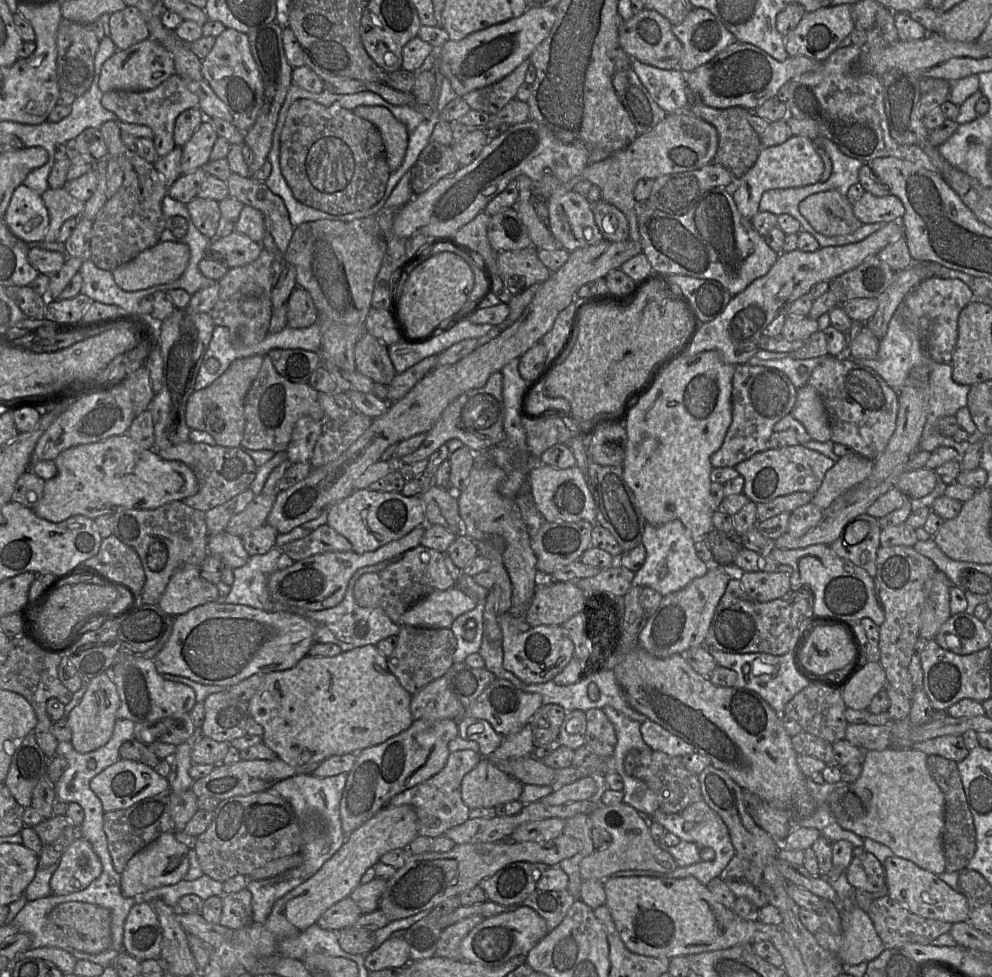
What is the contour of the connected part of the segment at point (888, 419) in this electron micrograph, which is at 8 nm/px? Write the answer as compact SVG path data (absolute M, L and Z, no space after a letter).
M827 354L820 357L824 357L824 360L812 371L807 385L816 389L823 400L831 429L830 440L847 446L864 458L875 460L884 451L895 431L898 392L892 389L873 369L856 364L849 355L831 356Z

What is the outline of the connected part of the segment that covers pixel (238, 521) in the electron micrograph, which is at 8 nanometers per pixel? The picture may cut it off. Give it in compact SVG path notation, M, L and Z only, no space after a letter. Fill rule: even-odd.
M259 494L239 514L232 517L226 527L228 533L241 537L251 529L263 526L276 501L276 495Z

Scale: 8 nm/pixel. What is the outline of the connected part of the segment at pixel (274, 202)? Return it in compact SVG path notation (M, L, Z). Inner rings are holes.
M232 173L226 180L229 197L253 207L263 214L265 235L261 242L264 249L283 260L293 235L289 214L282 198L274 194L264 182Z

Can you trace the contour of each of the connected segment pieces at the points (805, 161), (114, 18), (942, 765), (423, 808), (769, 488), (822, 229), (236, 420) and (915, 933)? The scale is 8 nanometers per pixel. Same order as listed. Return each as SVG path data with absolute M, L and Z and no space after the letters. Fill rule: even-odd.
M792 135L786 142L762 147L755 164L739 178L739 187L733 194L736 206L742 216L750 220L759 210L762 194L772 189L804 187L820 181L824 163L814 149L813 140Z
M133 6L113 13L109 21L108 36L117 50L125 50L130 46L150 38L150 31L141 12Z
M929 755L927 767L945 796L945 823L943 828L943 850L945 872L960 872L967 868L976 851L976 829L969 809L957 762L938 755Z
M473 750L450 752L444 768L427 779L392 797L389 806L409 805L417 815L418 835L435 838L444 835L451 827L460 825L469 819L469 807L461 797L461 783L464 776L481 760L482 756Z
M798 444L780 449L769 448L754 454L734 468L744 478L743 493L750 501L758 504L767 503L777 497L795 492L816 493L823 482L826 472L834 464L835 462L825 455Z
M836 190L808 196L799 204L799 211L816 232L826 237L851 234L863 225L853 213L853 202Z
M261 355L235 360L210 386L194 391L186 405L185 419L188 427L207 432L219 446L241 447L245 429L245 398L262 367L263 360L264 356Z
M888 894L874 899L866 913L885 949L901 948L906 943L930 944L941 934L949 932L952 927L952 923L926 919L910 912Z

